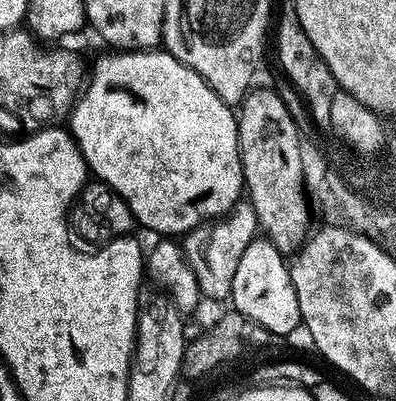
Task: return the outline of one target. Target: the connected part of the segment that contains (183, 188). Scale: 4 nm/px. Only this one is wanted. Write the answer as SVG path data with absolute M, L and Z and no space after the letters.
M109 51L106 57L99 58L91 65L91 76L77 100L73 102L73 108L67 117L67 128L73 134L73 142L79 147L88 172L104 185L109 185L124 199L127 207L131 207L134 222L140 228L142 225L145 229L154 229L159 233L157 235L184 235L202 223L226 216L229 210L242 200L245 176L241 166L237 117L234 110L226 105L223 99L219 99L216 91L194 69L190 69L180 56L172 57L169 53L157 52L161 51Z

